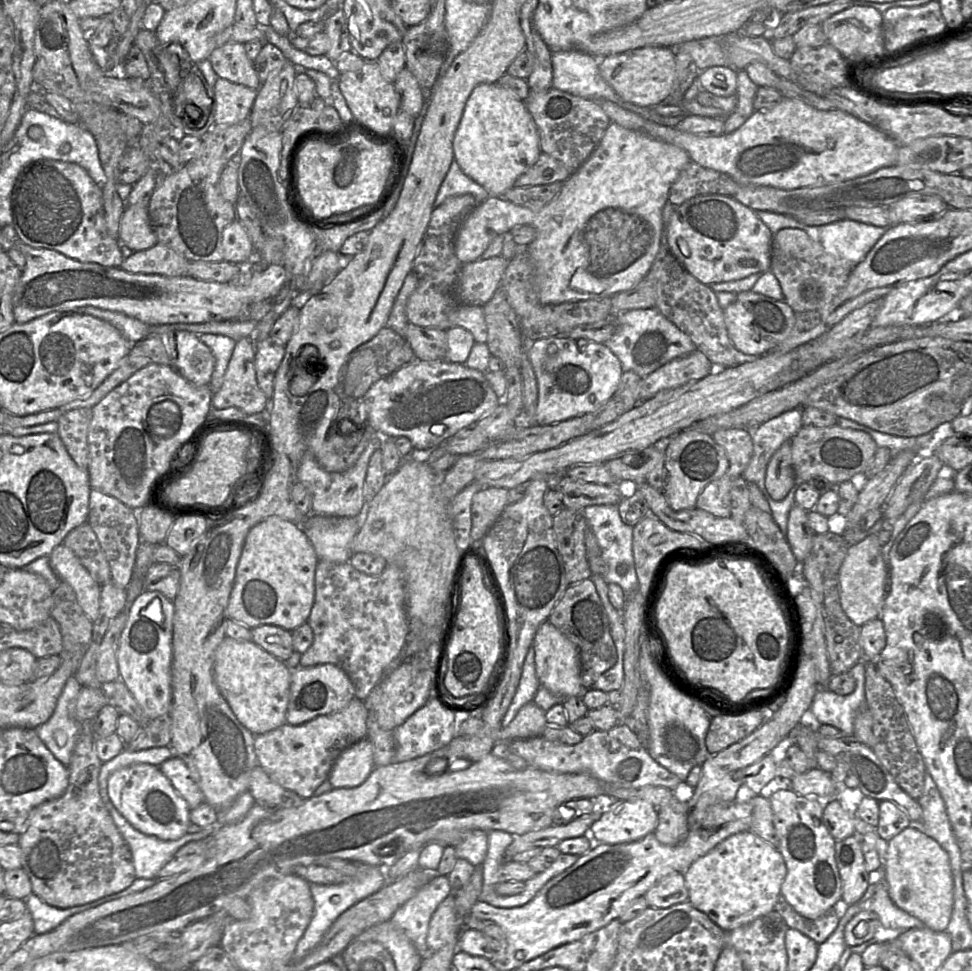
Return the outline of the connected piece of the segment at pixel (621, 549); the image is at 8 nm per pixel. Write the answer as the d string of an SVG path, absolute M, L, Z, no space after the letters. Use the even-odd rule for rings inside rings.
M590 505L582 509L582 512L586 519L587 527L594 533L597 539L597 543L601 549L601 557L609 566L608 572L605 575L601 575L603 576L604 581L607 584L618 584L621 586L625 594L636 592L638 590L638 578L632 552L631 529L627 528L620 522L618 505ZM620 563L627 564L627 572L624 575L619 575L617 572L617 566Z

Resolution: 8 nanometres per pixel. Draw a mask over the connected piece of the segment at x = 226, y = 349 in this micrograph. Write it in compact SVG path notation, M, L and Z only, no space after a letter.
M204 333L198 335L198 338L202 343L211 349L215 357L215 367L209 383L213 396L213 394L215 394L222 385L228 363L236 345L236 341L225 335Z

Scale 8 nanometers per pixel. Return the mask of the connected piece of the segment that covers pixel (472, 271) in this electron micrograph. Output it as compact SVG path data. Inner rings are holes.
M611 123L605 131L599 144L588 157L588 159L563 183L560 193L550 203L541 209L531 210L529 208L514 204L504 197L489 196L489 198L483 202L480 202L468 213L458 229L454 242L455 255L462 263L454 288L454 295L456 299L465 305L483 306L492 298L495 291L501 284L505 269L509 261L502 255L486 260L478 259L496 236L503 235L508 231L510 232L515 227L520 225L531 225L536 230L535 239L529 243L525 249L527 249L527 252L535 268L536 288L538 291L539 300L542 304L560 304L570 301L597 300L605 297L612 297L617 293L633 288L648 274L662 246L662 211L666 202L669 201L669 192L671 186L679 177L682 169L690 161L691 159L687 152L677 146L653 139L643 133L626 129L616 123Z

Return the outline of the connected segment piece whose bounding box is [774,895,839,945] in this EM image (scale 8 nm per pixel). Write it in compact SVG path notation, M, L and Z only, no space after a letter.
M781 895L774 910L783 918L788 928L801 932L818 945L829 938L839 923L834 909L817 919L807 919L798 914Z

